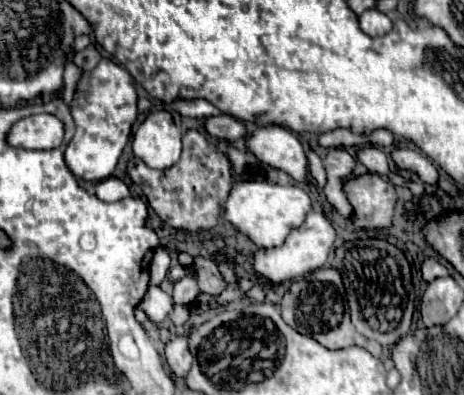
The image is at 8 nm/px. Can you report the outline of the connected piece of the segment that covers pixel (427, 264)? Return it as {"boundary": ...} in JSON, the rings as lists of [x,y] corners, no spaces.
{"boundary":[[[434,257],[424,259],[424,263],[422,263],[422,277],[424,277],[426,283],[430,283],[430,281],[434,281],[438,277],[446,277],[446,275],[448,275],[448,269],[438,259],[434,259]]]}

